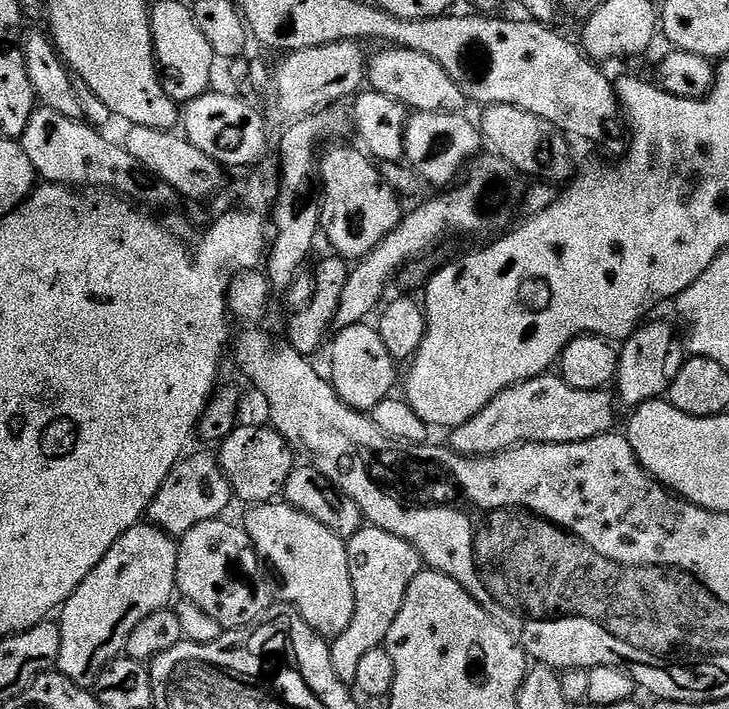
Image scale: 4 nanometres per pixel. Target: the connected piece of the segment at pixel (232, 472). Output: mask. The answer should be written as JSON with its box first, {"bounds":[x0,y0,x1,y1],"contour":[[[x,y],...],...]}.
{"bounds":[218,425,294,506],"contour":[[[254,425],[237,426],[219,445],[218,459],[224,473],[232,483],[235,499],[245,500],[248,506],[271,504],[283,493],[290,474],[294,471],[294,449],[284,435],[271,426],[255,428]]]}

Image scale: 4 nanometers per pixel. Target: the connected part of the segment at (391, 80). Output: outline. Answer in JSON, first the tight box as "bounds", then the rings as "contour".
{"bounds":[367,46,466,113],"contour":[[[388,46],[377,56],[373,55],[368,62],[367,83],[371,91],[380,92],[392,100],[403,104],[413,113],[417,112],[455,112],[459,113],[463,104],[466,104],[464,91],[456,85],[454,78],[421,52],[406,50],[395,46]]]}

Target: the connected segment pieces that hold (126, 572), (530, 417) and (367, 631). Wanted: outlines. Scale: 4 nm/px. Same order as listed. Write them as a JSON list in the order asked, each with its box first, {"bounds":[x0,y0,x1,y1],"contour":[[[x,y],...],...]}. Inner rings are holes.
[{"bounds":[58,522,178,689],"contour":[[[141,522],[134,525],[98,562],[98,566],[78,586],[74,595],[62,605],[58,616],[60,626],[60,659],[58,671],[61,676],[70,678],[81,688],[91,689],[96,679],[110,666],[110,662],[121,659],[126,642],[130,634],[134,634],[134,626],[142,622],[142,618],[150,618],[150,614],[167,609],[168,599],[172,592],[177,591],[176,567],[178,566],[178,544],[167,532],[162,531],[151,522]]]},{"bounds":[450,374,617,458],"contour":[[[556,374],[535,376],[532,380],[524,380],[521,384],[514,384],[511,388],[502,390],[492,399],[474,418],[462,422],[462,426],[451,429],[450,447],[459,456],[479,458],[494,456],[498,452],[507,452],[521,444],[573,444],[589,440],[595,436],[607,436],[616,424],[617,401],[611,391],[578,390],[560,379]]]},{"bounds":[330,528,422,686],"contour":[[[359,528],[353,536],[347,537],[346,543],[354,586],[354,618],[350,618],[350,626],[331,641],[330,647],[334,674],[338,674],[344,684],[352,686],[358,678],[362,657],[387,641],[390,626],[394,626],[394,618],[398,618],[398,610],[402,610],[406,590],[410,590],[410,582],[414,582],[422,570],[422,561],[410,542],[381,528]]]}]

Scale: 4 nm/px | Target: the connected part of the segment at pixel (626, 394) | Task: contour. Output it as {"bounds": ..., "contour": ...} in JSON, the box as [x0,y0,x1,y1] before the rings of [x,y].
{"bounds":[614,324,686,406],"contour":[[[647,324],[637,327],[636,331],[623,341],[618,352],[620,366],[614,384],[615,387],[620,387],[618,400],[621,405],[639,406],[648,400],[661,399],[674,382],[674,378],[678,378],[686,359],[685,345],[682,343],[681,337],[679,340],[672,333],[670,325]]]}

